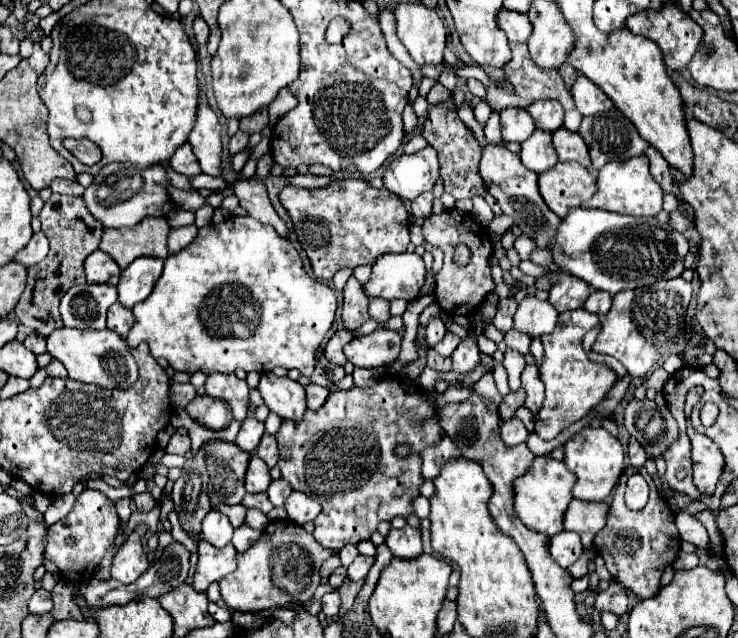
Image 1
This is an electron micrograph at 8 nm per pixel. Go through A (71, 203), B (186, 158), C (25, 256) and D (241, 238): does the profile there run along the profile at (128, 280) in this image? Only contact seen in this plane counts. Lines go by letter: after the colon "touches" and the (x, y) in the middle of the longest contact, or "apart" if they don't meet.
A: apart
B: apart
C: apart
D: touches (153, 288)

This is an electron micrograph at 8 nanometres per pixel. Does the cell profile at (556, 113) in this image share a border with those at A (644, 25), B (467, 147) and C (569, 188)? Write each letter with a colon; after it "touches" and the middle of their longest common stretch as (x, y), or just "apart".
A: apart
B: apart
C: apart

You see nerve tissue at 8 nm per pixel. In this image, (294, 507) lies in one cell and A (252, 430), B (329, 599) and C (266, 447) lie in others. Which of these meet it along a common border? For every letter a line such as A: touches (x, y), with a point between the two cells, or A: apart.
A: apart
B: apart
C: apart

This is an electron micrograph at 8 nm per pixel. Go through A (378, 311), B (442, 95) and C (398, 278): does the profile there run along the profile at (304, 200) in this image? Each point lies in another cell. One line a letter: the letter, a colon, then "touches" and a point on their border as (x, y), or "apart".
A: apart
B: apart
C: touches (387, 254)

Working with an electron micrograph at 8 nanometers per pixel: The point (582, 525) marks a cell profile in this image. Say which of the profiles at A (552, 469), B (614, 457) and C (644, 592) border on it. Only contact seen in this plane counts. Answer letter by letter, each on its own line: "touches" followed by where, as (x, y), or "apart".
A: touches (564, 513)
B: touches (587, 500)
C: touches (601, 528)

